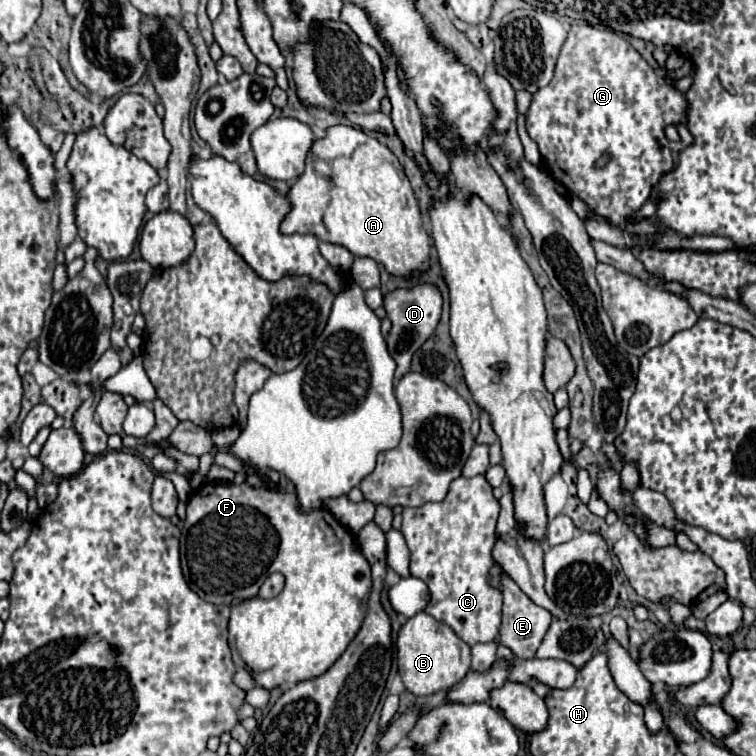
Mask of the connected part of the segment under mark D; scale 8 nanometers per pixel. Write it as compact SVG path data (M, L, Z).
M416 284L412 290L394 290L388 296L384 296L384 308L388 312L388 318L392 320L392 330L386 336L386 342L390 356L396 360L396 380L400 380L404 374L410 372L410 362L414 352L434 332L442 312L442 296L430 284Z

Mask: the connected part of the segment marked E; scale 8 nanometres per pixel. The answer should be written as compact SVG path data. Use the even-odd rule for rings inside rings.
M498 564L492 566L492 570L490 570L490 574L488 574L488 580L492 582L492 586L500 588L500 592L502 592L502 596L504 596L500 642L502 642L504 646L508 646L508 648L516 654L516 658L520 658L520 660L534 658L534 654L536 654L536 650L538 650L538 644L540 644L540 640L544 638L544 634L546 634L546 630L548 630L548 626L550 626L550 620L552 620L550 612L544 610L544 608L540 608L540 606L536 606L536 604L512 582L512 578L508 578L508 576L504 574L504 570L502 570Z

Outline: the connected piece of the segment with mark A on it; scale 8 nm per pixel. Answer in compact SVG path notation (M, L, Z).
M352 126L328 128L328 136L314 142L306 160L306 172L286 196L292 204L292 210L282 222L282 234L316 234L318 240L340 244L354 256L368 256L380 262L392 276L416 276L418 272L428 272L432 240L424 230L422 214L410 182L398 158L366 132Z

